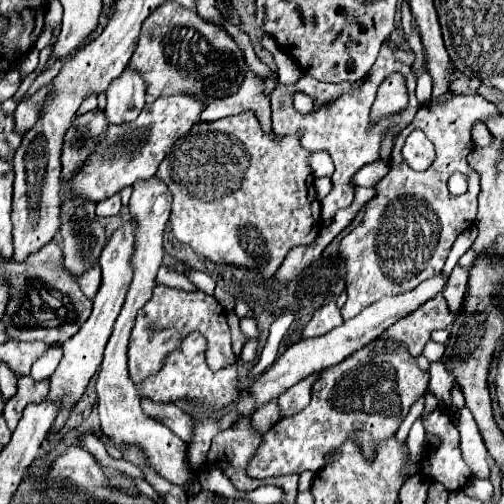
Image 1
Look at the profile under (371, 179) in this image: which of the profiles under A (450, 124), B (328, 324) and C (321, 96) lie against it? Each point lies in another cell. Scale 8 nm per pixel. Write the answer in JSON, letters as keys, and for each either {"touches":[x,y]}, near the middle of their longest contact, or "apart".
{"A":{"touches":[384,176]},"B":"apart","C":{"touches":[359,169]}}

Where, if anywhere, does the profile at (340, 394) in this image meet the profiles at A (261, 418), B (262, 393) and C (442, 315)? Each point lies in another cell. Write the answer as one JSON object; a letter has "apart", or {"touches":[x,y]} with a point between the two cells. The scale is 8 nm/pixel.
{"A":{"touches":[273,425]},"B":{"touches":[346,357]},"C":{"touches":[406,349]}}

